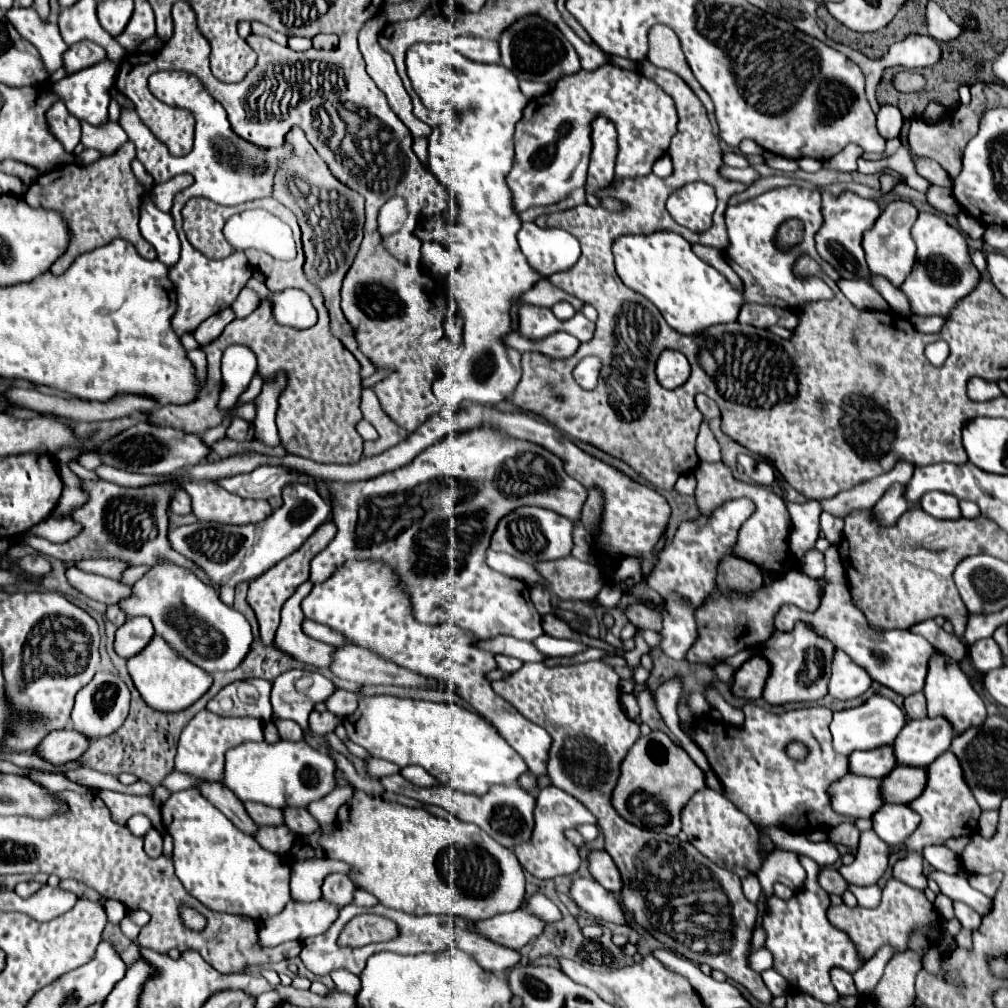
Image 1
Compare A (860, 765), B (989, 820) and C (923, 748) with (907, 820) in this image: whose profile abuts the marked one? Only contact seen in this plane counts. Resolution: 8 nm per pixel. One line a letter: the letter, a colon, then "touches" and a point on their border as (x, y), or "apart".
A: apart
B: apart
C: apart

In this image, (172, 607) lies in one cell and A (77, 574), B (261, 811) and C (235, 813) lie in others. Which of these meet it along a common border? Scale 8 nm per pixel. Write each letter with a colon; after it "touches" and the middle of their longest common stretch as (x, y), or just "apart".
A: touches (124, 596)
B: apart
C: apart

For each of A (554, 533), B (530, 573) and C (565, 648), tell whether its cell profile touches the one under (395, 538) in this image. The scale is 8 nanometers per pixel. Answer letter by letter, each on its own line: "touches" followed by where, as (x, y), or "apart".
A: touches (526, 506)
B: touches (502, 572)
C: touches (538, 648)

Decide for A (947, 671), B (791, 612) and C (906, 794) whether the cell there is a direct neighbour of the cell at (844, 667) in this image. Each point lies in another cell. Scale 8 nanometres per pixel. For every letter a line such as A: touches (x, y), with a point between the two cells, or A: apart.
A: apart
B: touches (857, 664)
C: apart

